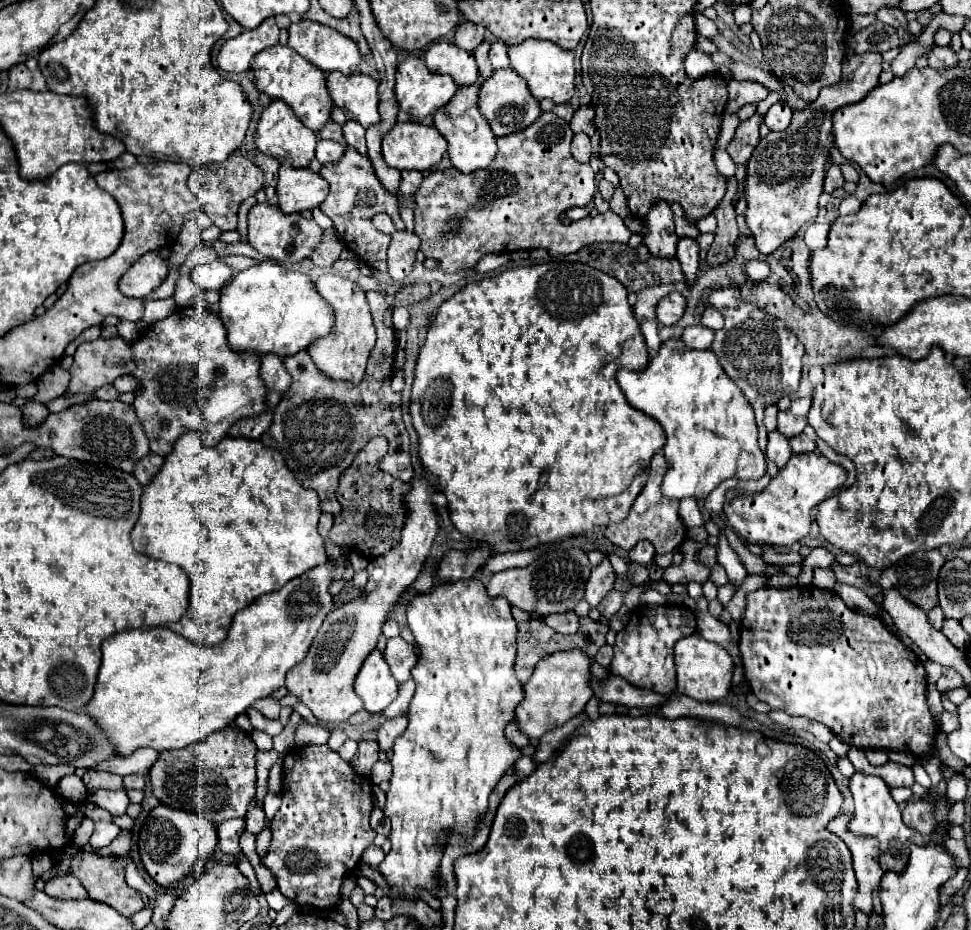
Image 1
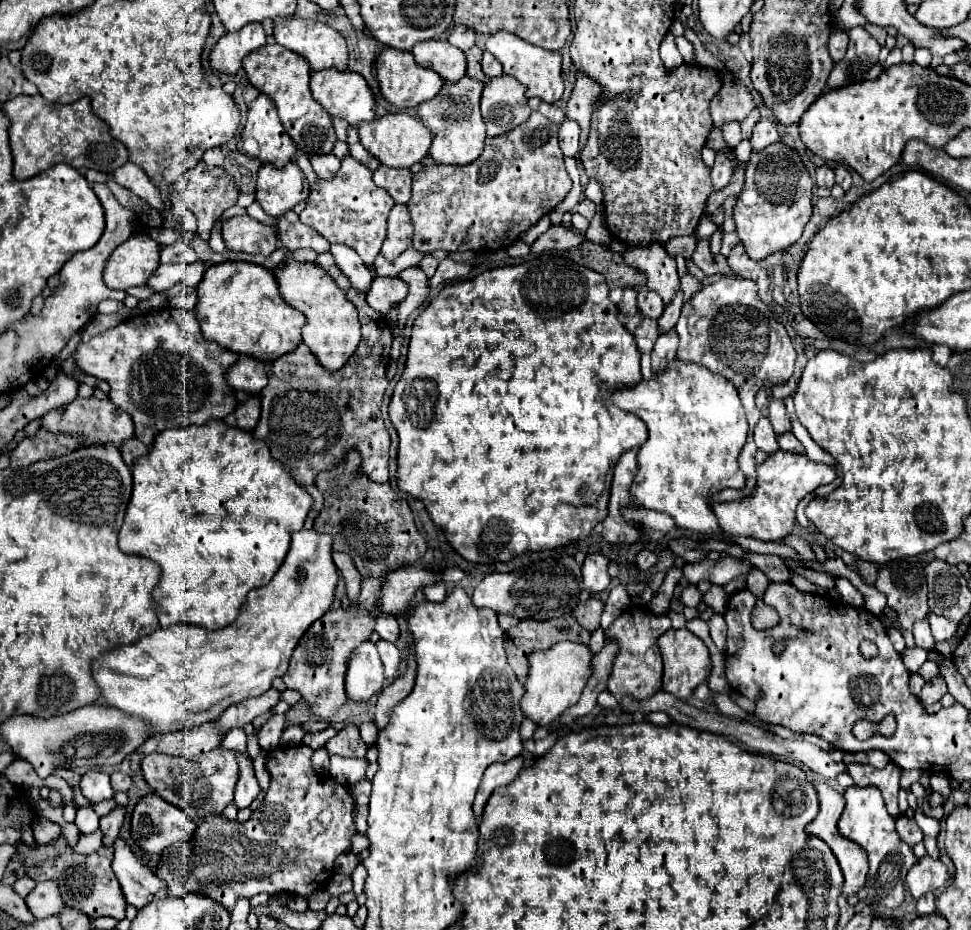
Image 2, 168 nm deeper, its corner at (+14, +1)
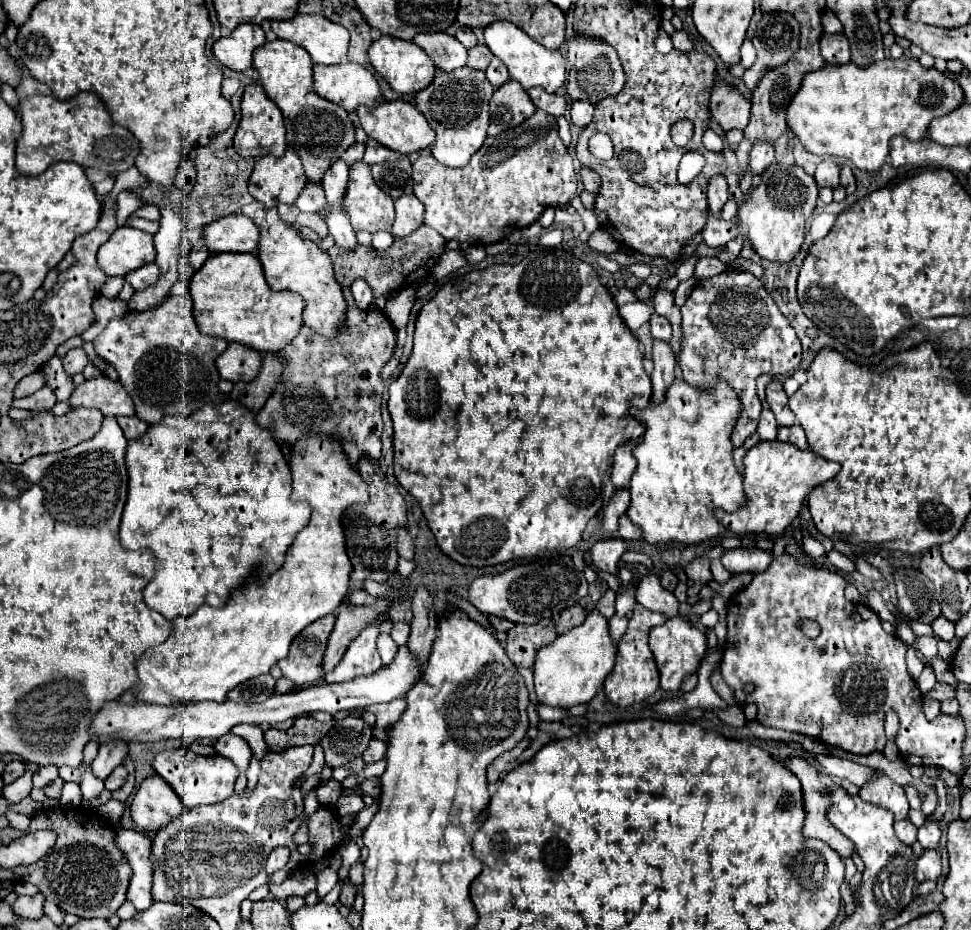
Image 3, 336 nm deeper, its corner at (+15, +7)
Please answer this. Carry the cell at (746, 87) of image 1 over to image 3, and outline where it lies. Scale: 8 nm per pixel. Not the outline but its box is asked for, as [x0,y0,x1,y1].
[709,82,751,132]

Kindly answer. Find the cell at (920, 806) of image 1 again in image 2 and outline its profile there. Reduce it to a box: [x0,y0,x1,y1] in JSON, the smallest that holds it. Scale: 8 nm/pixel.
[896,814,924,846]

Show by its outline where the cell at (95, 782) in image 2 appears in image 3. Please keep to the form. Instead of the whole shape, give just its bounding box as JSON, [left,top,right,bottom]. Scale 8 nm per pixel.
[93,744,129,780]

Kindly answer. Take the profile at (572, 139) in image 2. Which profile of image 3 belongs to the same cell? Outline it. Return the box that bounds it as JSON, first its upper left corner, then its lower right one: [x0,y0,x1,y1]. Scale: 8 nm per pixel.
[569,100,595,128]

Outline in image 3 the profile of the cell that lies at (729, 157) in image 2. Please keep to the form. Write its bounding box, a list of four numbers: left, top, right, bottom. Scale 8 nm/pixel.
[709,176,727,218]

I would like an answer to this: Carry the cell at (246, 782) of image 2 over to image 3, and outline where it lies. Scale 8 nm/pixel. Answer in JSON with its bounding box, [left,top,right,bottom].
[213,734,251,772]

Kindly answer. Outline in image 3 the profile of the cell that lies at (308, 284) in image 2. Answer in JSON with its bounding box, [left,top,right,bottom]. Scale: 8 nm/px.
[243,200,345,338]

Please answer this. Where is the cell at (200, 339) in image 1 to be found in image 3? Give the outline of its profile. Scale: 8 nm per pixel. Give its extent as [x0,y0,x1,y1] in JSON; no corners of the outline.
[93,294,229,424]

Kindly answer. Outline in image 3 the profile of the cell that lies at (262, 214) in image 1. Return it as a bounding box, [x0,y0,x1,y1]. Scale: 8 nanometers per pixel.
[203,214,259,254]

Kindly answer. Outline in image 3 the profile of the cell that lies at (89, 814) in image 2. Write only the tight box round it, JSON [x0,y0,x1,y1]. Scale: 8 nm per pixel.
[81,764,105,800]

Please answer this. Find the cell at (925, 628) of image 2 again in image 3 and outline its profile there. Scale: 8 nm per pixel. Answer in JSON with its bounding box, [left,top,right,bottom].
[917,636,937,660]

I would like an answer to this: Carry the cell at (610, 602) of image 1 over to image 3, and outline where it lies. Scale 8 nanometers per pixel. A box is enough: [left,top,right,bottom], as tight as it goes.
[555,604,587,634]

